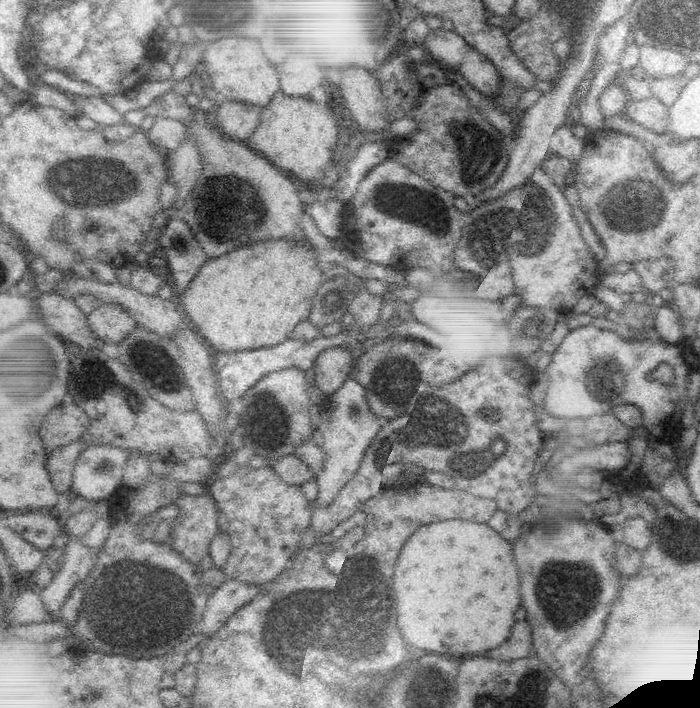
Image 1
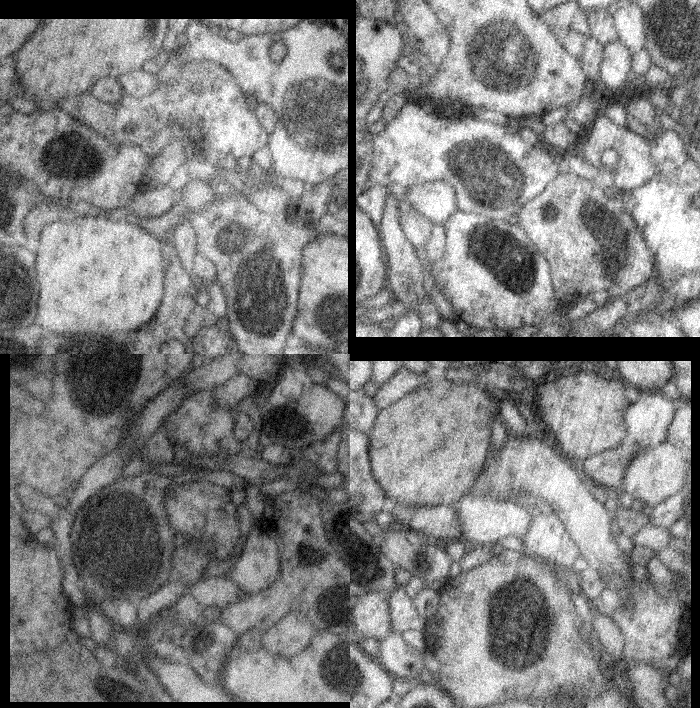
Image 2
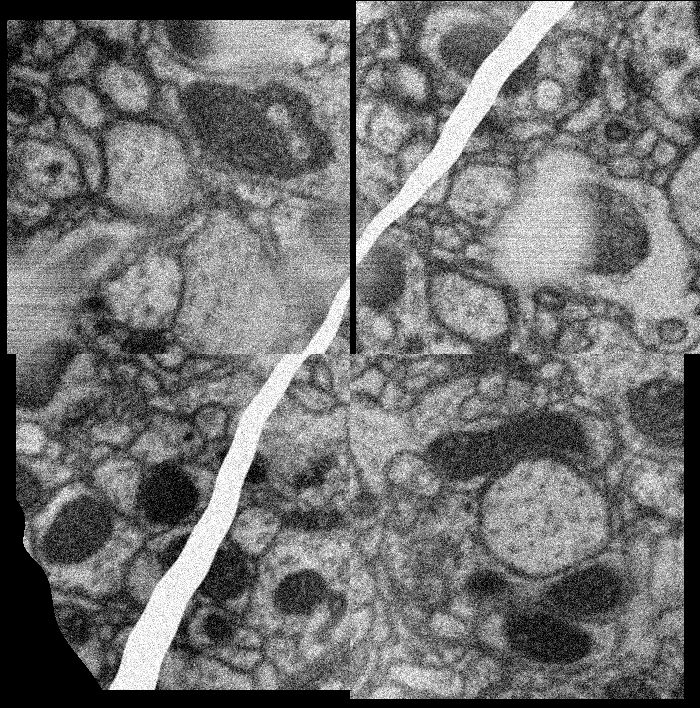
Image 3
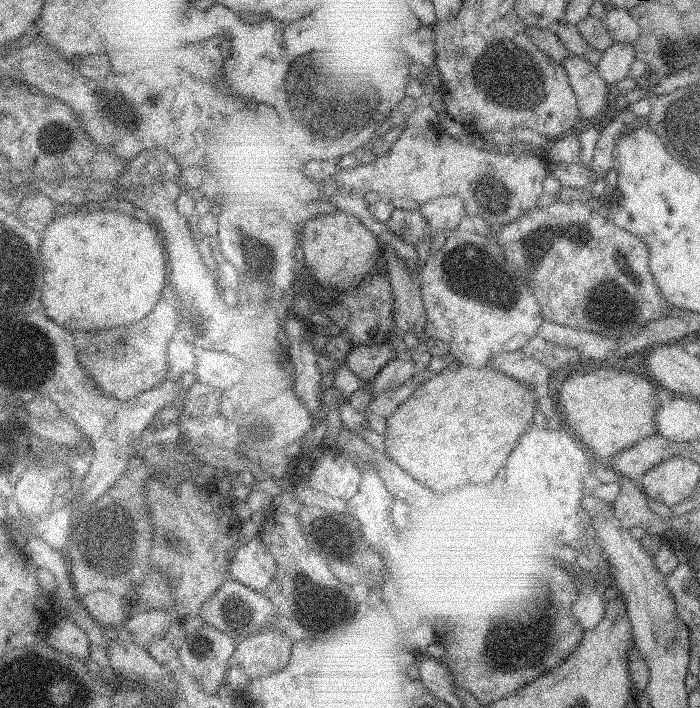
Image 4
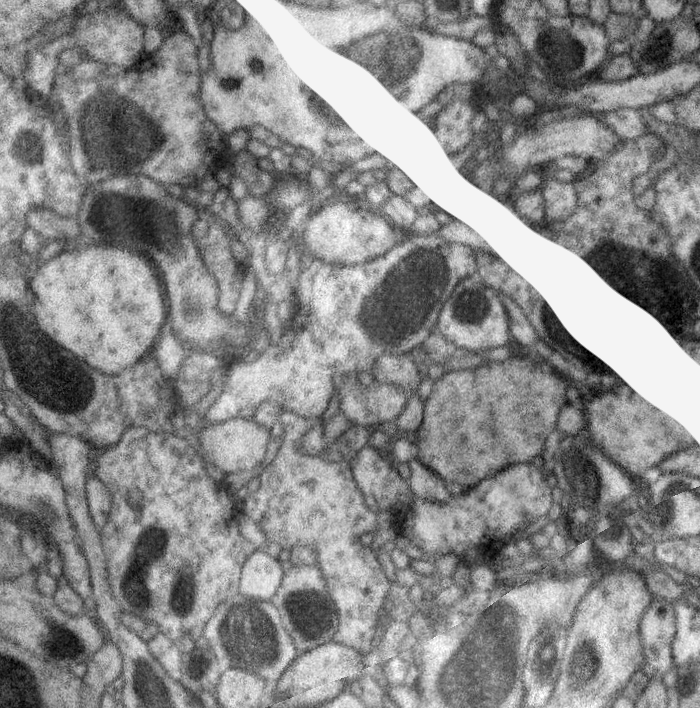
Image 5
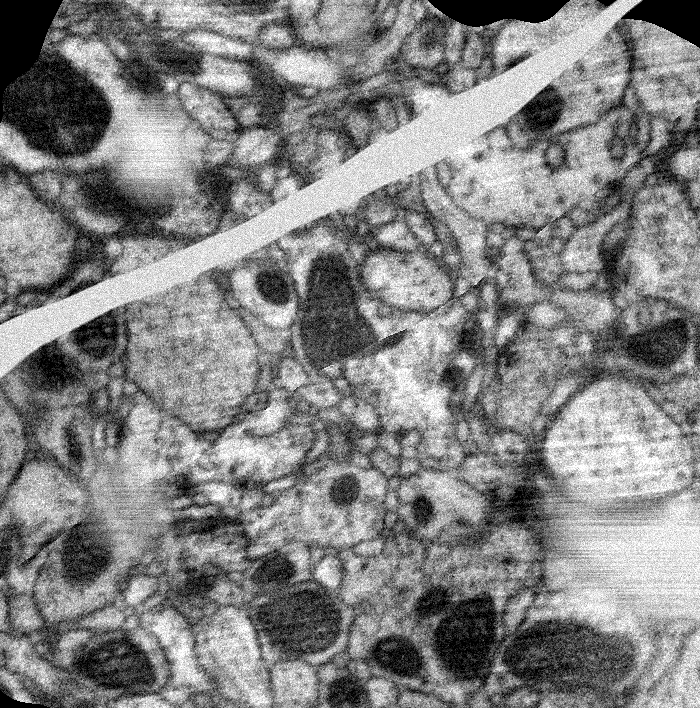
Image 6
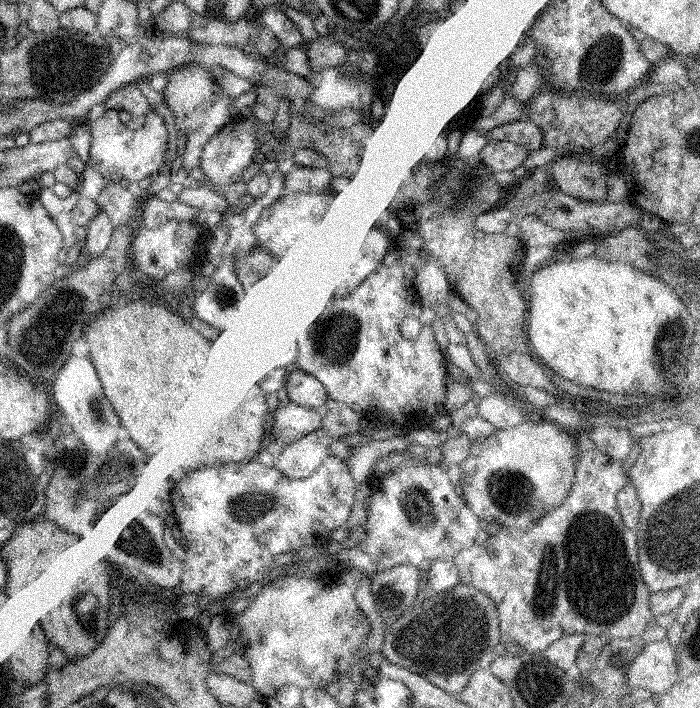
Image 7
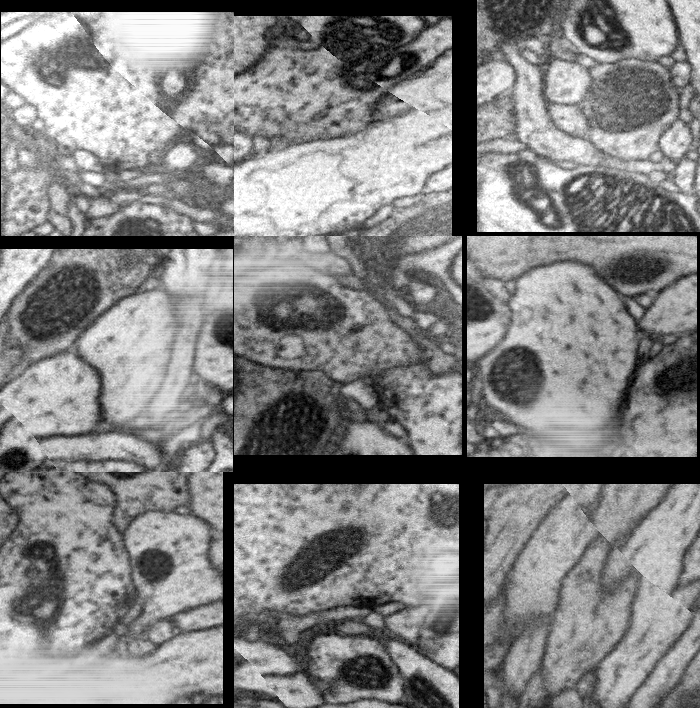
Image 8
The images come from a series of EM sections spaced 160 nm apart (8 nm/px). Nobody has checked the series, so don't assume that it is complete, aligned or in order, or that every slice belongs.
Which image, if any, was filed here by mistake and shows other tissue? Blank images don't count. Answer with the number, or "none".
8

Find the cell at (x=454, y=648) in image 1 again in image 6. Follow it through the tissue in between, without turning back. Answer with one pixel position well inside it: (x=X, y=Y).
(x=612, y=445)

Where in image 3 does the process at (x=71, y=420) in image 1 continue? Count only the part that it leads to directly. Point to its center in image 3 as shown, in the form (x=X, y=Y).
(x=145, y=583)

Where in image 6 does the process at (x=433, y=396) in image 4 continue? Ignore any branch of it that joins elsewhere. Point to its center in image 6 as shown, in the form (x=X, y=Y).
(x=188, y=349)

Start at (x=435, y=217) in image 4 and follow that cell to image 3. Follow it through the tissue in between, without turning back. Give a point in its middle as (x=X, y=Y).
(x=414, y=160)

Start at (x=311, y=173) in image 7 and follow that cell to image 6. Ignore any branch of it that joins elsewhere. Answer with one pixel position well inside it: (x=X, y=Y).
(x=396, y=236)

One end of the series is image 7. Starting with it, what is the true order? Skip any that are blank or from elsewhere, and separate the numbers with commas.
7, 6, 5, 3, 4, 2, 1

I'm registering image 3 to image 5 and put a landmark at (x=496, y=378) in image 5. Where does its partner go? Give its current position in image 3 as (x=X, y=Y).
(x=258, y=255)

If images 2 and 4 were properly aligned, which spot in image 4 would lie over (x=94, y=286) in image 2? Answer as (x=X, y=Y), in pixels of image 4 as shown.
(x=97, y=268)

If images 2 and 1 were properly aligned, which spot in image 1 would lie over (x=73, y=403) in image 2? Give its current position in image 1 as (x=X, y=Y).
(x=283, y=654)

